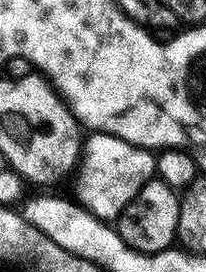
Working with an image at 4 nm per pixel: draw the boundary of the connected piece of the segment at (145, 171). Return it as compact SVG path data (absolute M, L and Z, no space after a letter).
M90 132L84 138L81 150L76 198L98 219L113 223L144 185L154 180L156 172L157 157L150 150L127 143L115 135Z

